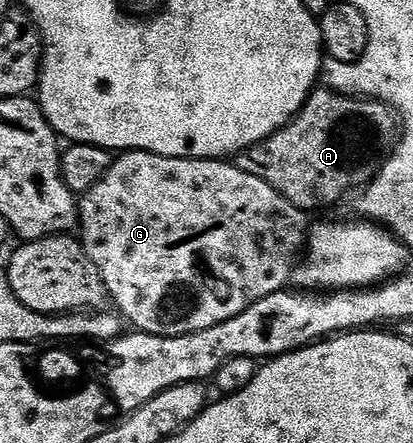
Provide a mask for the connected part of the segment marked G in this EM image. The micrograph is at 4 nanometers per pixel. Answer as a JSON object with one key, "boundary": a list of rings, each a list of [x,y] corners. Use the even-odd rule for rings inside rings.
{"boundary":[[[128,152],[116,160],[102,181],[98,181],[88,193],[82,194],[79,201],[78,228],[83,228],[81,249],[86,260],[99,273],[107,296],[120,309],[118,312],[124,318],[132,321],[134,328],[141,333],[148,333],[154,337],[184,337],[200,333],[206,329],[217,327],[237,315],[241,315],[250,305],[255,305],[261,299],[280,292],[286,281],[290,282],[293,270],[297,265],[297,258],[304,244],[304,234],[299,234],[299,221],[296,210],[279,194],[265,179],[257,179],[257,175],[249,175],[249,171],[241,171],[238,164],[227,159],[212,159],[210,161],[196,161],[186,157],[159,157],[156,153]]]}

